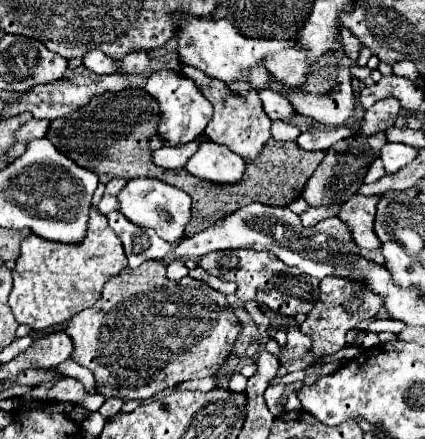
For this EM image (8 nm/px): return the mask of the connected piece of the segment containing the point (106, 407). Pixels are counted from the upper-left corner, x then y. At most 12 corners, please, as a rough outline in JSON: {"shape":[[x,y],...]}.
{"shape":[[104,401],[98,413],[108,419],[120,411],[122,401]]}

